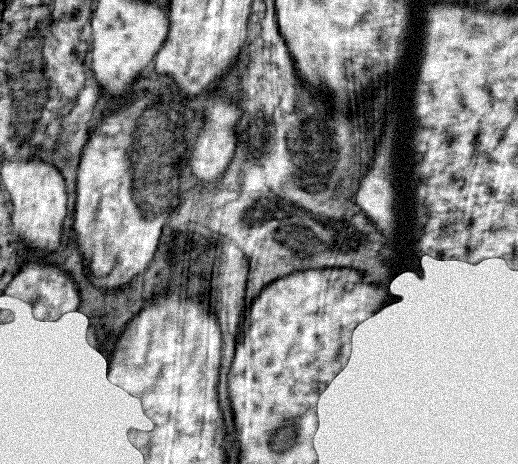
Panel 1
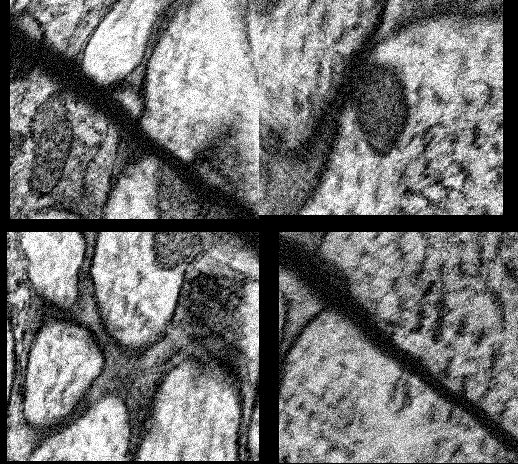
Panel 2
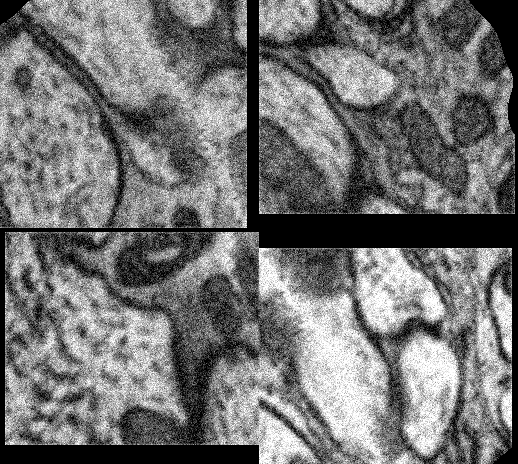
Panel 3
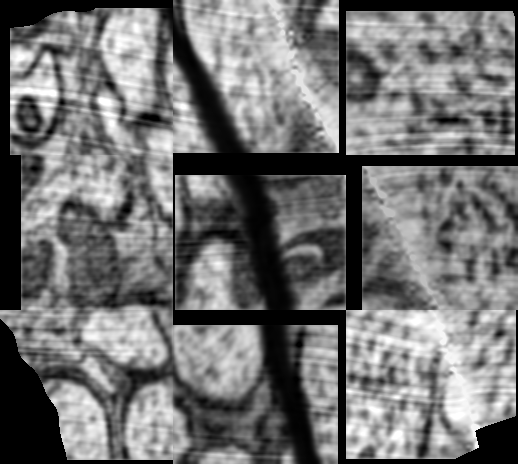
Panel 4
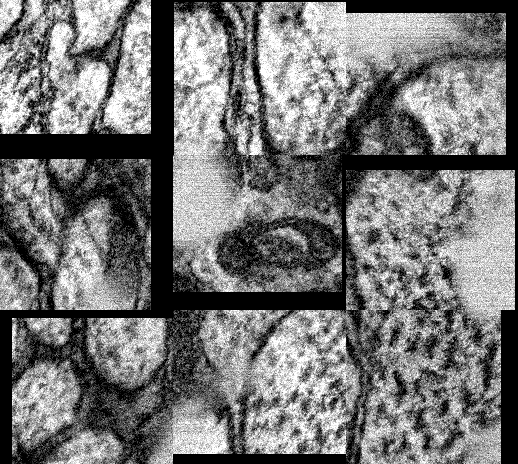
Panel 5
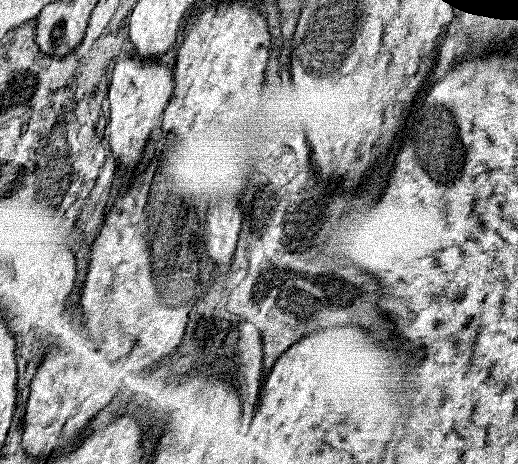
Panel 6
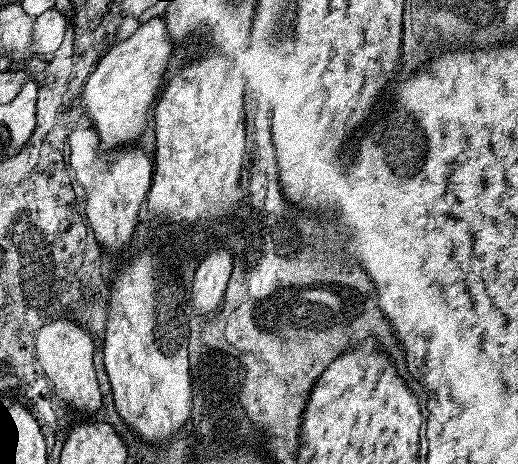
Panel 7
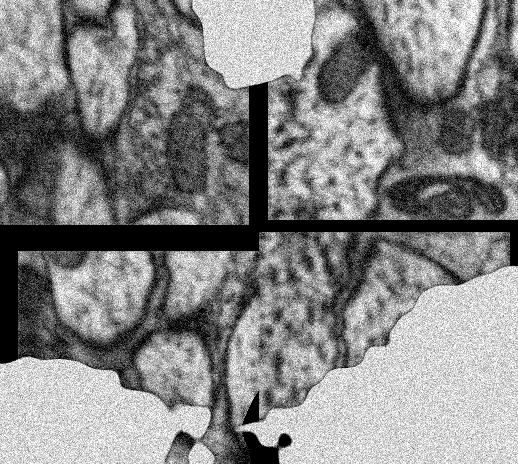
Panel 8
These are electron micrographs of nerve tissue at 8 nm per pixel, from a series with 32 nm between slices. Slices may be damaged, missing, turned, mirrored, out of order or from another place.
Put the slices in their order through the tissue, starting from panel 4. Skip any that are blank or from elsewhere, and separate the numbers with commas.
4, 5, 7, 8, 3, 2, 6, 1

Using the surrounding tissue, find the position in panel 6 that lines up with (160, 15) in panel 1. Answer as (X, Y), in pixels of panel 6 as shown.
(167, 72)

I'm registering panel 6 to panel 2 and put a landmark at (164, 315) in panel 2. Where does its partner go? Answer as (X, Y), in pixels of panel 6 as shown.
(169, 347)

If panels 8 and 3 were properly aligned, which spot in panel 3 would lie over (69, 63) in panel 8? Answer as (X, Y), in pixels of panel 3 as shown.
(359, 308)

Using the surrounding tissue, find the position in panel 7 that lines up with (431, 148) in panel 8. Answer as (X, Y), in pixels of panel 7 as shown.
(313, 252)

